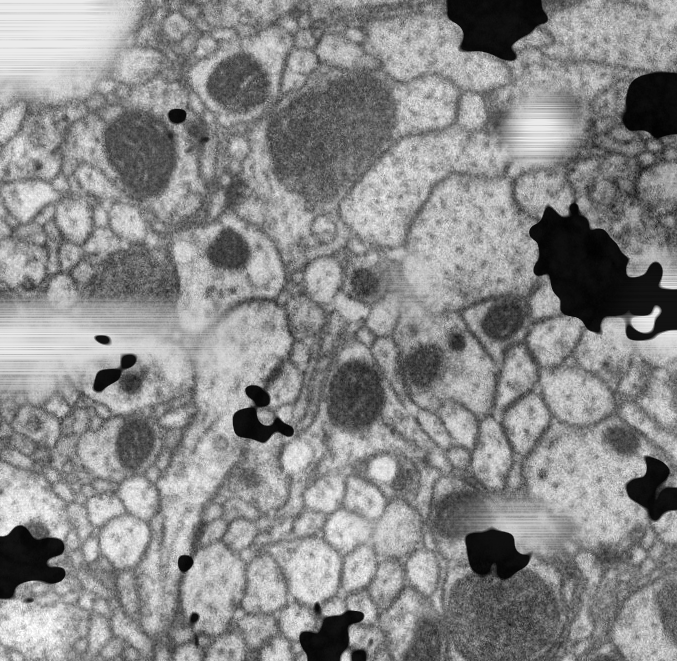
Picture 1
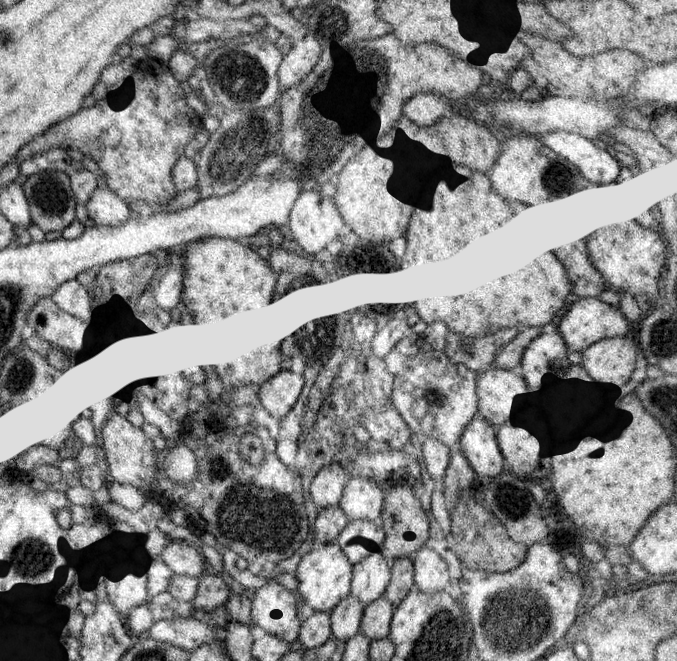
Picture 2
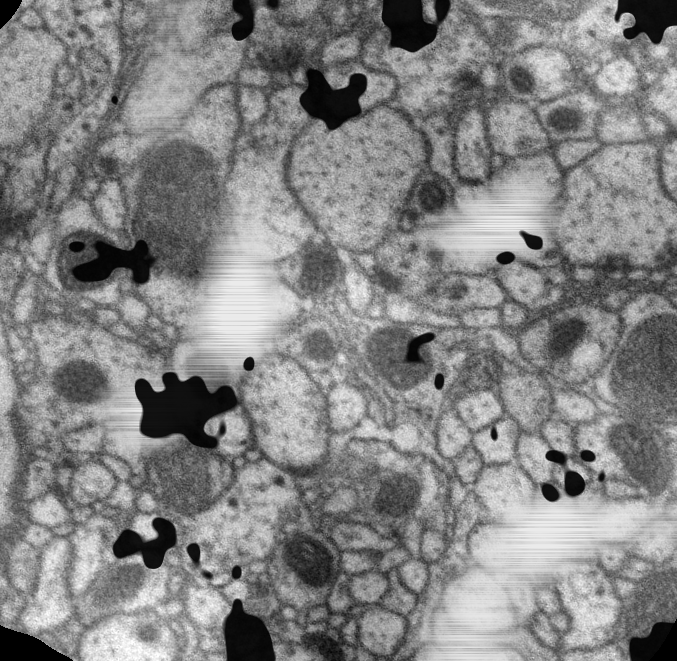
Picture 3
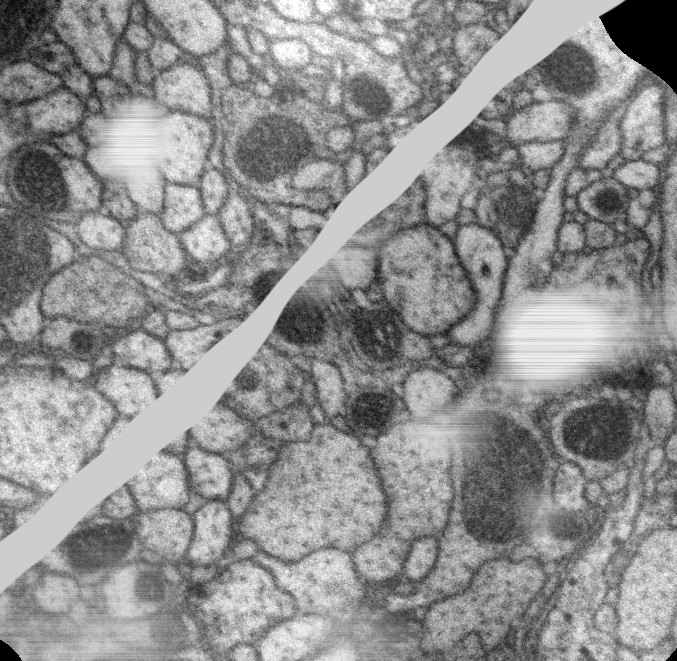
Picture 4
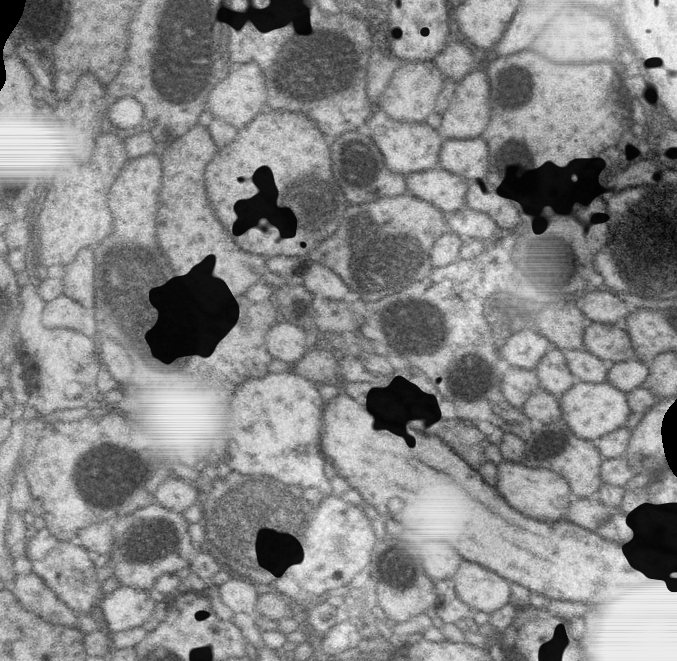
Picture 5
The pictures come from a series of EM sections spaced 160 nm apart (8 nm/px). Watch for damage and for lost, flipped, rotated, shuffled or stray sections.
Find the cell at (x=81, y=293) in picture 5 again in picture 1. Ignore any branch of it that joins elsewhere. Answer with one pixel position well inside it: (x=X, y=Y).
(x=333, y=50)

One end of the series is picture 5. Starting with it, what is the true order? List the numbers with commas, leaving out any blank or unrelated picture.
5, 1, 3, 4, 2

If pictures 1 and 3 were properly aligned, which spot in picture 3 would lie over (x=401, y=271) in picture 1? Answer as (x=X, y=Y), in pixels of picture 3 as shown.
(x=329, y=245)

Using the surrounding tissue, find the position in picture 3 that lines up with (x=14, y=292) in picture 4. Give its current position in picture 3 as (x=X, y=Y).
(x=649, y=333)

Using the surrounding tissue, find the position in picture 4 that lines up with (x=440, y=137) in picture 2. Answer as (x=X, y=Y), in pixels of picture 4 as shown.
(x=399, y=535)

